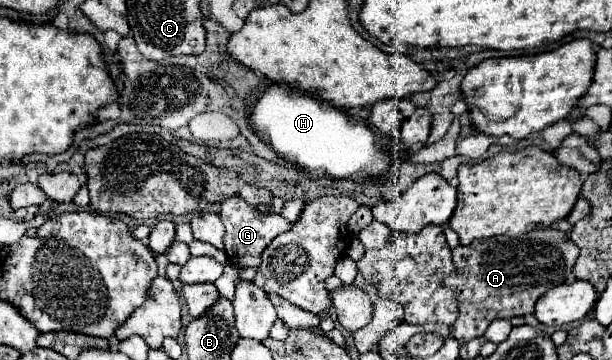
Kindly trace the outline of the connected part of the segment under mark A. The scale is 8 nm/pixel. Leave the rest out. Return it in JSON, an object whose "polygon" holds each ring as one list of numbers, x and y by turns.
{"polygon":[[553,228,517,236,517,244,509,236,495,236,453,248,455,272,443,280,447,288,455,290,459,302,459,318,451,326,451,336,459,344,467,344,473,338,483,336,495,318,533,314,539,296,549,288,563,284,573,272,577,256,579,248,563,232]]}

